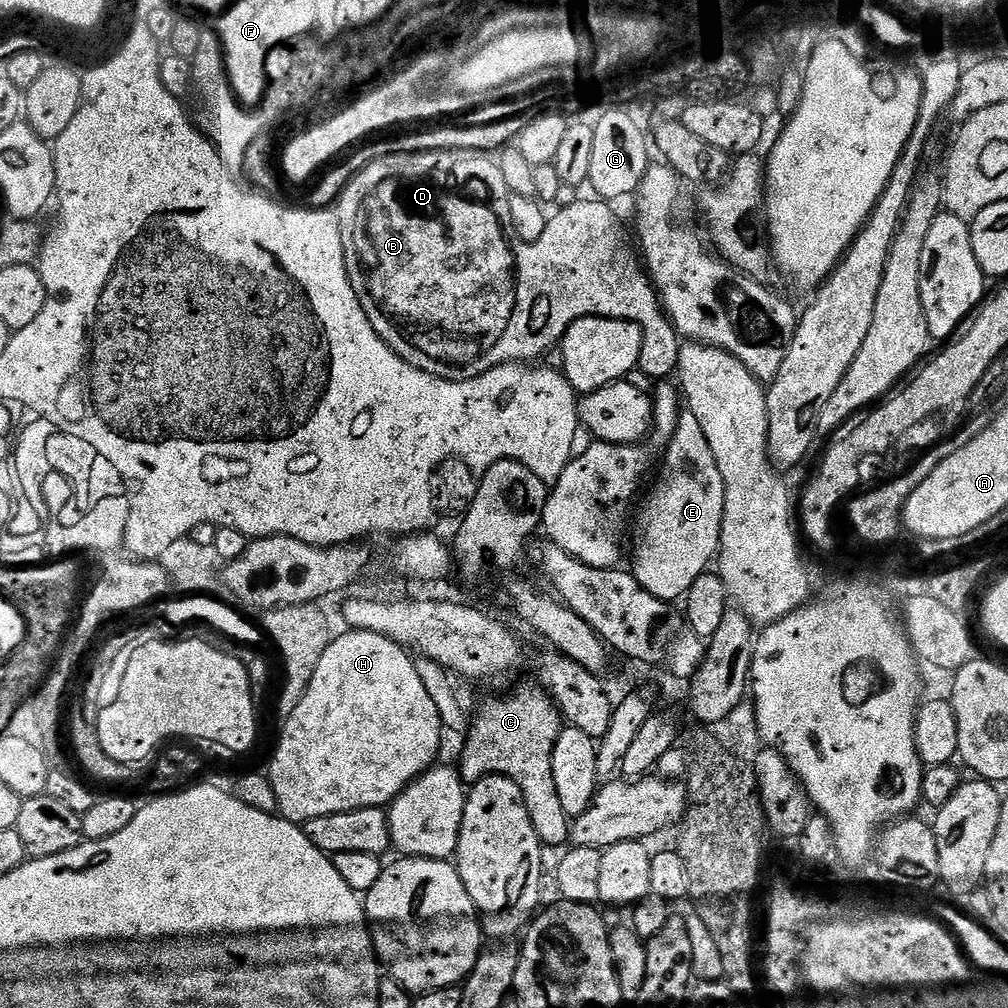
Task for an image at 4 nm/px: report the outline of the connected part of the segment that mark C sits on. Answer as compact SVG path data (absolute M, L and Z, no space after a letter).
M539 683L520 684L509 696L492 696L481 702L466 729L458 763L460 779L465 782L491 775L513 780L522 790L530 822L534 822L534 830L544 846L569 843L570 817L562 810L552 769L552 751L561 729L562 713L551 695Z

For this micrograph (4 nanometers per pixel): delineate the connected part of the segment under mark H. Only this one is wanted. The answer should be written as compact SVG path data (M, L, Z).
M344 630L341 636L339 633L328 645L326 654L322 654L322 662L318 662L318 670L314 670L314 678L310 678L310 686L306 690L306 694L298 702L294 714L287 716L283 723L284 729L280 732L280 745L277 746L276 753L272 756L272 765L266 768L267 778L274 786L274 795L278 798L279 815L292 824L301 825L306 838L310 838L310 842L314 842L314 846L318 846L318 850L328 853L331 857L346 854L347 851L358 851L360 854L374 854L383 857L384 851L392 848L388 813L384 807L391 805L392 801L416 777L433 767L437 763L436 755L440 752L442 725L438 718L438 709L434 707L434 701L426 691L426 686L422 686L422 678L418 678L415 659L401 645L395 644L393 640L382 634Z

